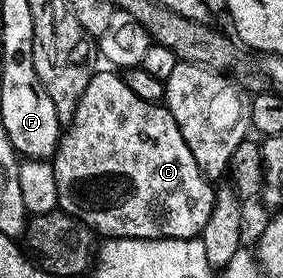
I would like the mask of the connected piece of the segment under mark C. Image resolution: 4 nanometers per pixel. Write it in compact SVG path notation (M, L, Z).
M96 70L92 79L81 93L79 104L70 122L59 137L59 148L53 156L53 166L57 177L58 210L73 216L103 237L113 239L198 239L203 234L205 225L209 225L209 217L213 213L216 188L212 180L201 173L197 161L193 161L193 153L189 153L189 145L185 145L185 137L181 137L181 129L177 129L177 121L167 112L166 106L156 105L137 97L129 85L125 85L122 74L114 70Z

